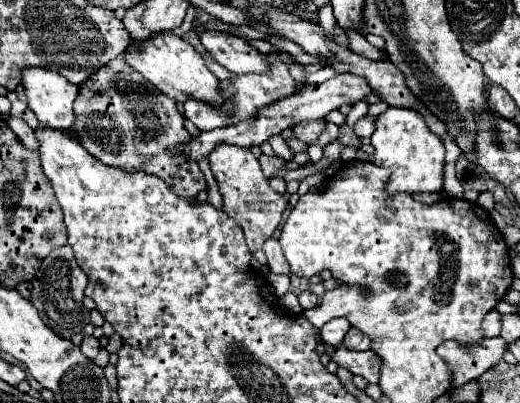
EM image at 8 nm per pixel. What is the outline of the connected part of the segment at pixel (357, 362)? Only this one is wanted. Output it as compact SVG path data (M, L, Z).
M343 346L335 350L333 354L333 360L341 366L341 368L347 368L351 370L353 374L359 374L363 376L367 382L371 384L377 384L379 382L379 370L381 370L381 362L379 358L367 350L367 352L349 352L345 350Z

